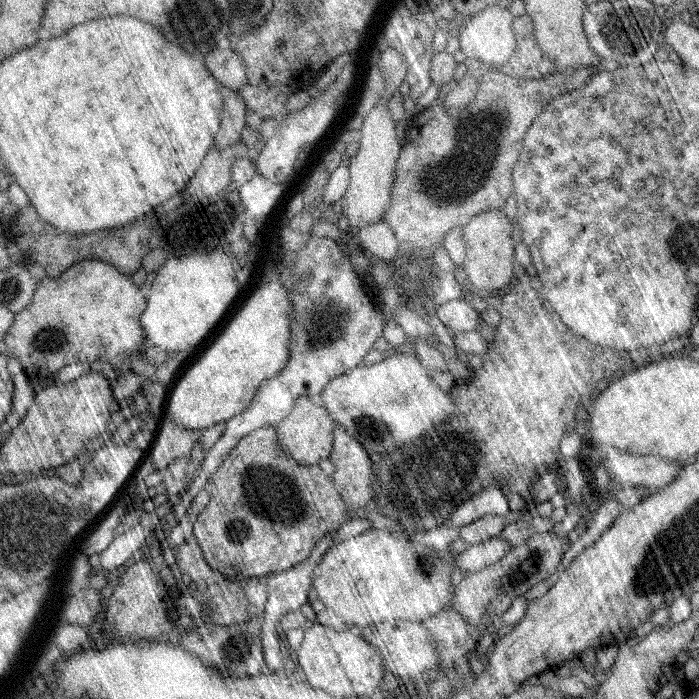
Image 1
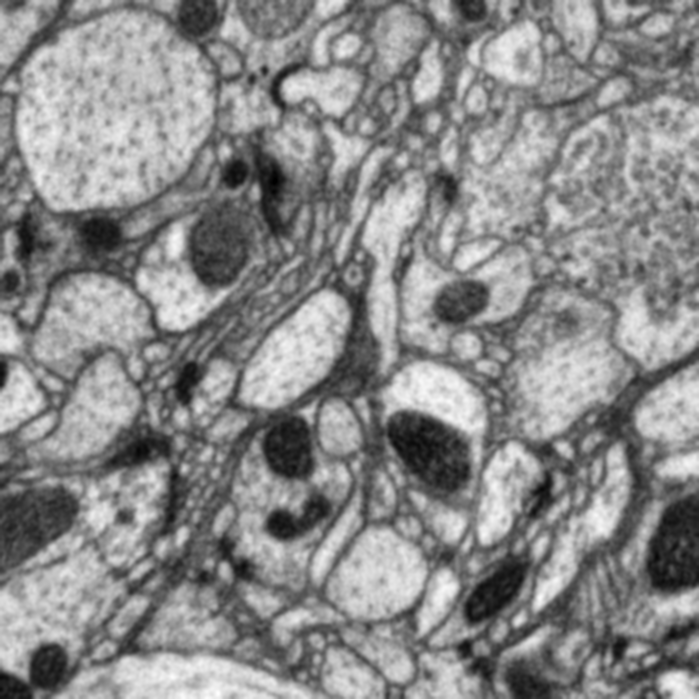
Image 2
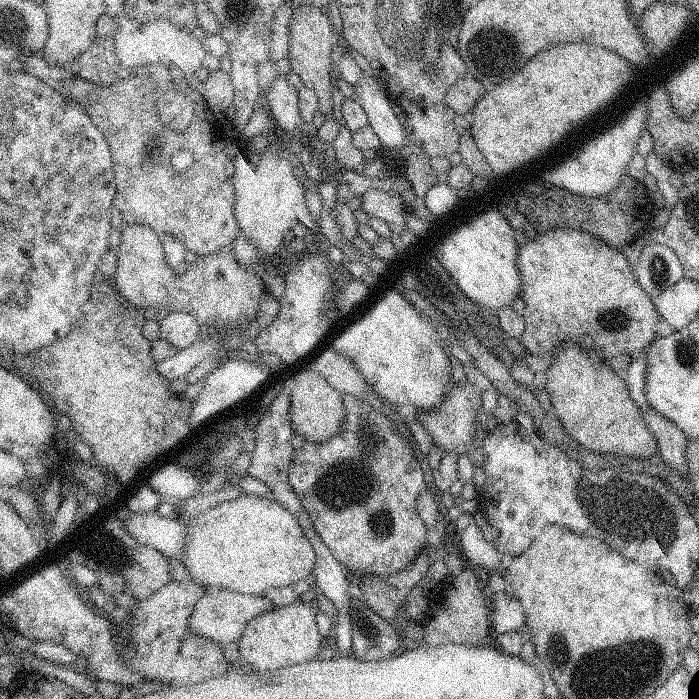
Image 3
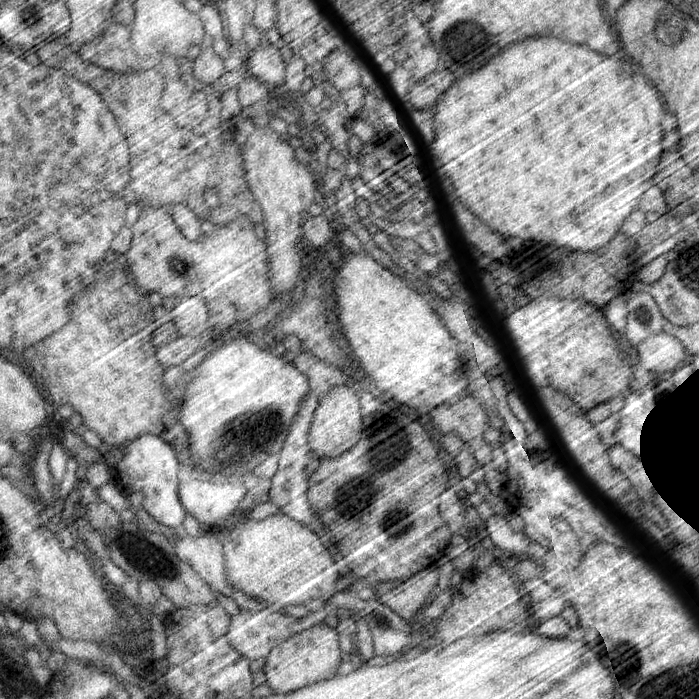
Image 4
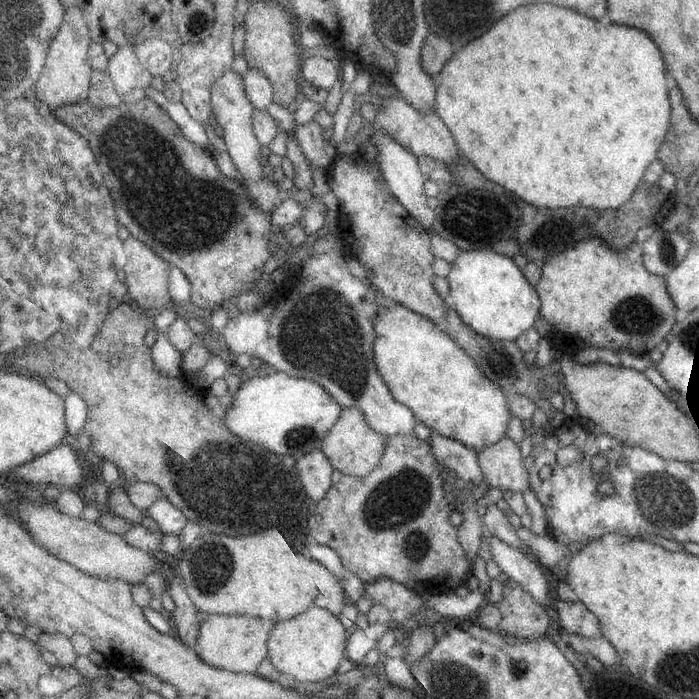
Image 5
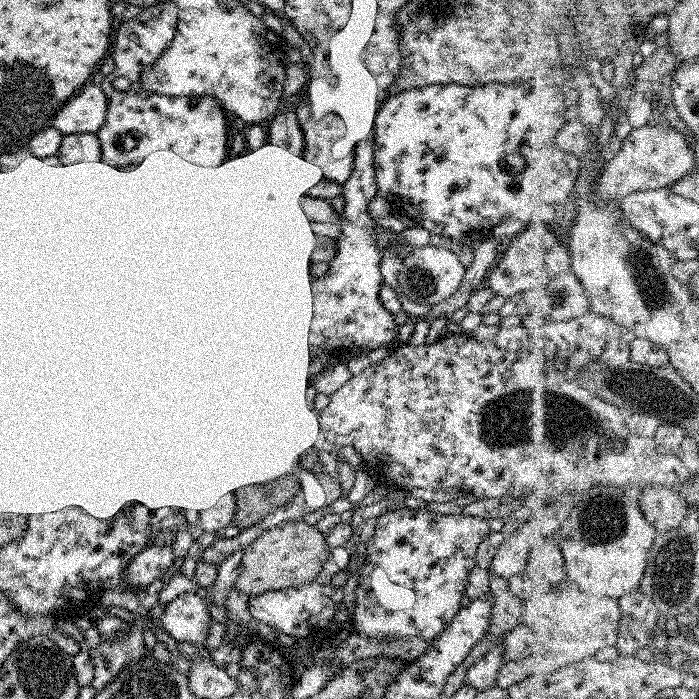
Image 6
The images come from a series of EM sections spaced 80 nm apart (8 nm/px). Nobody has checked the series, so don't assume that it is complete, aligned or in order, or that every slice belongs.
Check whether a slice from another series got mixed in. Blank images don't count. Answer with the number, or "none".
6

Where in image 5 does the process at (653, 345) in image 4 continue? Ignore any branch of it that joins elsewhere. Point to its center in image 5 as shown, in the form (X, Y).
(688, 284)

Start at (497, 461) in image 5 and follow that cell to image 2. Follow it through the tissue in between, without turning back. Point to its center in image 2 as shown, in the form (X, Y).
(228, 428)

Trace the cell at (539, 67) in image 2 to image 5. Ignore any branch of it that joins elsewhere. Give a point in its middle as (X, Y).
(125, 69)

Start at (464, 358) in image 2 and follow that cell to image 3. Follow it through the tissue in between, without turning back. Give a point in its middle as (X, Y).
(181, 329)

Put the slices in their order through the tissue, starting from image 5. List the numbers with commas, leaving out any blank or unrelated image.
5, 1, 3, 4, 2

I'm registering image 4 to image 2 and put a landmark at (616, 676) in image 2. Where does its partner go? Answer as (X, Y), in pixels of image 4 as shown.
(27, 634)

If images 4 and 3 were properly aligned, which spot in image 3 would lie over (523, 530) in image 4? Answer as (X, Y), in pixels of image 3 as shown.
(488, 540)

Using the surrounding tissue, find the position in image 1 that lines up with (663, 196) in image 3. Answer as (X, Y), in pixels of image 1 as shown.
(1, 222)

